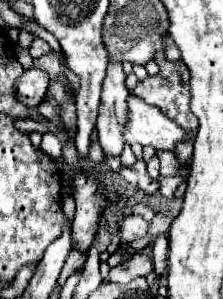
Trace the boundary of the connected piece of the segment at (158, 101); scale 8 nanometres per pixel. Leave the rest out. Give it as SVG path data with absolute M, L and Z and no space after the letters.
M158 53L156 63L160 73L140 81L134 89L134 95L162 109L162 113L180 127L196 133L198 121L190 111L190 77L186 65L182 61L168 61L164 53Z

